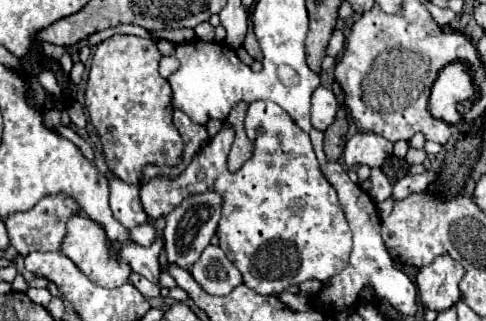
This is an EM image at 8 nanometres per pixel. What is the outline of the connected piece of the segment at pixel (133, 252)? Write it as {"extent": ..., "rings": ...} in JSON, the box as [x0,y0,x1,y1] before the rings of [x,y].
{"extent":[110,217,164,287],"rings":[[[160,217],[156,223],[156,239],[152,245],[142,247],[142,245],[120,245],[120,243],[110,243],[112,251],[126,263],[130,263],[134,273],[140,273],[142,277],[146,277],[148,281],[156,283],[160,287],[160,265],[158,265],[158,257],[160,251],[164,249],[164,239],[162,239],[162,231],[164,231],[164,217]]]}

